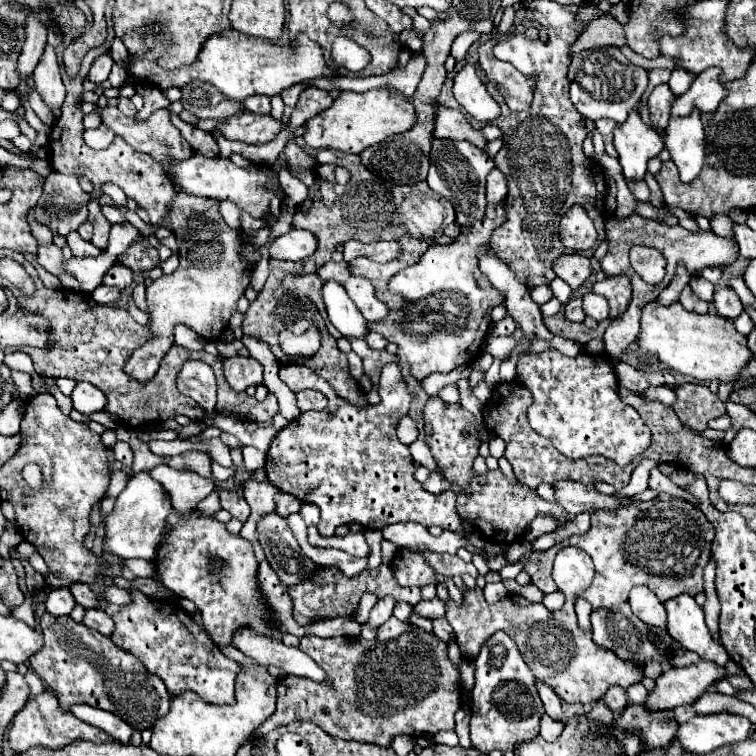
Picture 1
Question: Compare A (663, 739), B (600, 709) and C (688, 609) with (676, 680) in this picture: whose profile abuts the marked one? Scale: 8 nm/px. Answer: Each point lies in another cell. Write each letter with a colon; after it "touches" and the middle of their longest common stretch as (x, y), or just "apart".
A: touches (656, 709)
B: apart
C: touches (712, 662)

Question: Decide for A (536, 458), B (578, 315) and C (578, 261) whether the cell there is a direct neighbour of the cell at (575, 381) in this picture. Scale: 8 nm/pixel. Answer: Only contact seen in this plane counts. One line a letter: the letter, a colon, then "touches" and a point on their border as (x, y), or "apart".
A: touches (549, 439)
B: apart
C: apart

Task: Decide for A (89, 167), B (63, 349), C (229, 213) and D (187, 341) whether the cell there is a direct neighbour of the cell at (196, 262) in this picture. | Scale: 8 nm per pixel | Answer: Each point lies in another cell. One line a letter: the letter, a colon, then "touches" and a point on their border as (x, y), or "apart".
A: touches (169, 204)
B: touches (135, 350)
C: touches (224, 219)
D: touches (187, 327)

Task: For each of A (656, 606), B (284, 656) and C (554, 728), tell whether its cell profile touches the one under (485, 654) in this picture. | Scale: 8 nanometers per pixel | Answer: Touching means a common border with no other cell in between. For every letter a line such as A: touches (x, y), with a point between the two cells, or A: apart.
A: apart
B: apart
C: touches (538, 723)

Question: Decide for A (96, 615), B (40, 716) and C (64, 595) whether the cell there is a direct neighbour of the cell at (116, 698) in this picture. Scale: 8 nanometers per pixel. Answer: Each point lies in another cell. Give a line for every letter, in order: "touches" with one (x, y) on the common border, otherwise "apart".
A: touches (95, 629)
B: touches (59, 702)
C: touches (56, 615)

